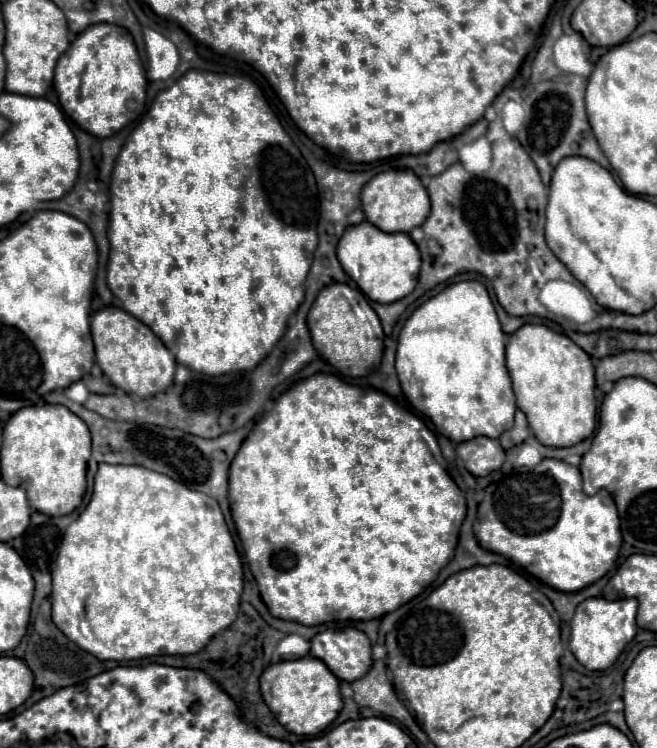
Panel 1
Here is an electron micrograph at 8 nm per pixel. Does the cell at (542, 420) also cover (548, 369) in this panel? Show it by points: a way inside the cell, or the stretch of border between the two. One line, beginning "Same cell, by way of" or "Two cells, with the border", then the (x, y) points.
Same cell, by way of (540, 395)

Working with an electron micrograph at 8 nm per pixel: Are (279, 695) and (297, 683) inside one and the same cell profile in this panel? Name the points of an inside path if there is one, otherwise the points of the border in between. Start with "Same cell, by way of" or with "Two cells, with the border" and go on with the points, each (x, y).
Same cell, by way of (286, 686)

